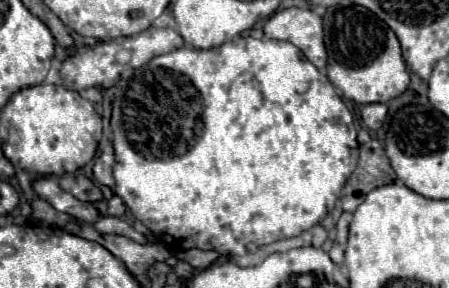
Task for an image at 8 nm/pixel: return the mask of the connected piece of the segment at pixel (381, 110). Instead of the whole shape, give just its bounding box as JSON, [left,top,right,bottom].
[361,104,387,130]

